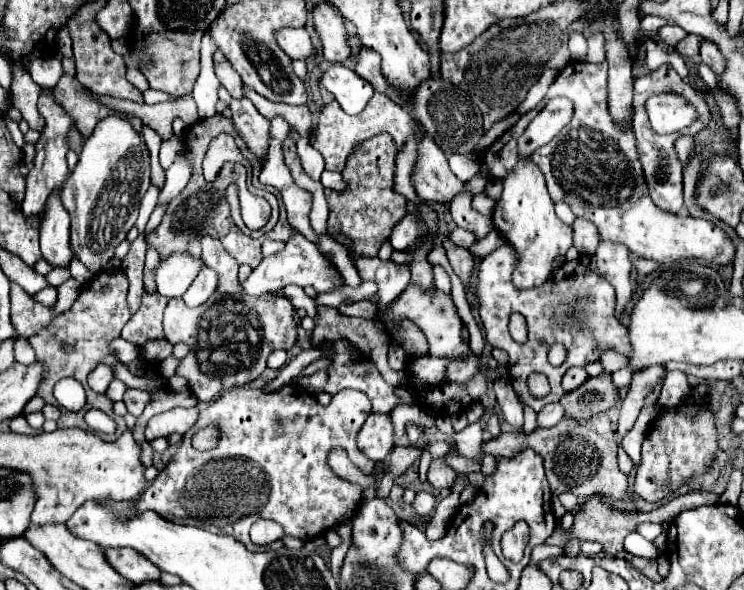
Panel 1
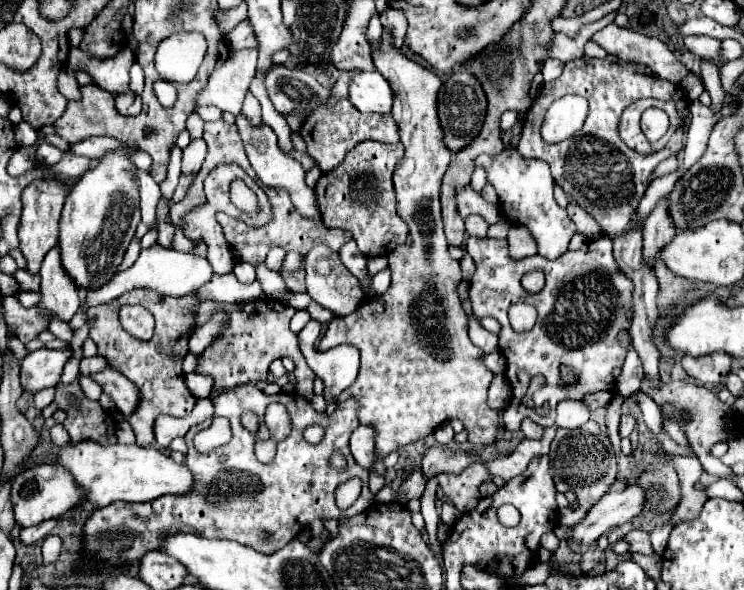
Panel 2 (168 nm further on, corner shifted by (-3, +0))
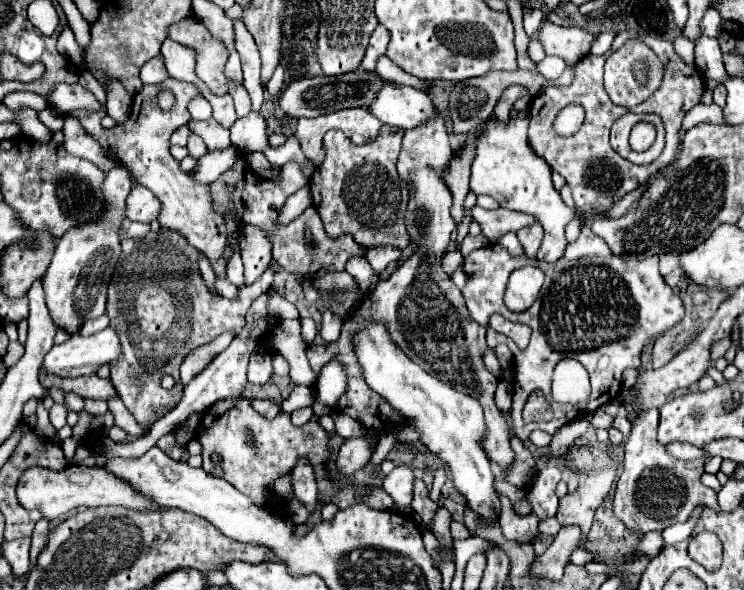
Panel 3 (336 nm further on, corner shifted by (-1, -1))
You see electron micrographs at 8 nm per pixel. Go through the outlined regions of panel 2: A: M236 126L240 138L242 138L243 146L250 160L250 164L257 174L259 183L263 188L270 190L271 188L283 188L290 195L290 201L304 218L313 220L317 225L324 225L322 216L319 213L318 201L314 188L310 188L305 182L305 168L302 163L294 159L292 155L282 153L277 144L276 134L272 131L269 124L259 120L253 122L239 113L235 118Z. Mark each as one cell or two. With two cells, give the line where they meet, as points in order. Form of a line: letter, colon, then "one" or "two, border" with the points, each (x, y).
A: one

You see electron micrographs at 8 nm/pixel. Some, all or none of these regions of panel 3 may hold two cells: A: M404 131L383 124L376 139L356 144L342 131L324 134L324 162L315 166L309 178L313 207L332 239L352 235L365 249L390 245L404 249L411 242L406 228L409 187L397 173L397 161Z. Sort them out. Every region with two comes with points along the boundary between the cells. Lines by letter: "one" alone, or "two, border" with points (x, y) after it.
A: one

